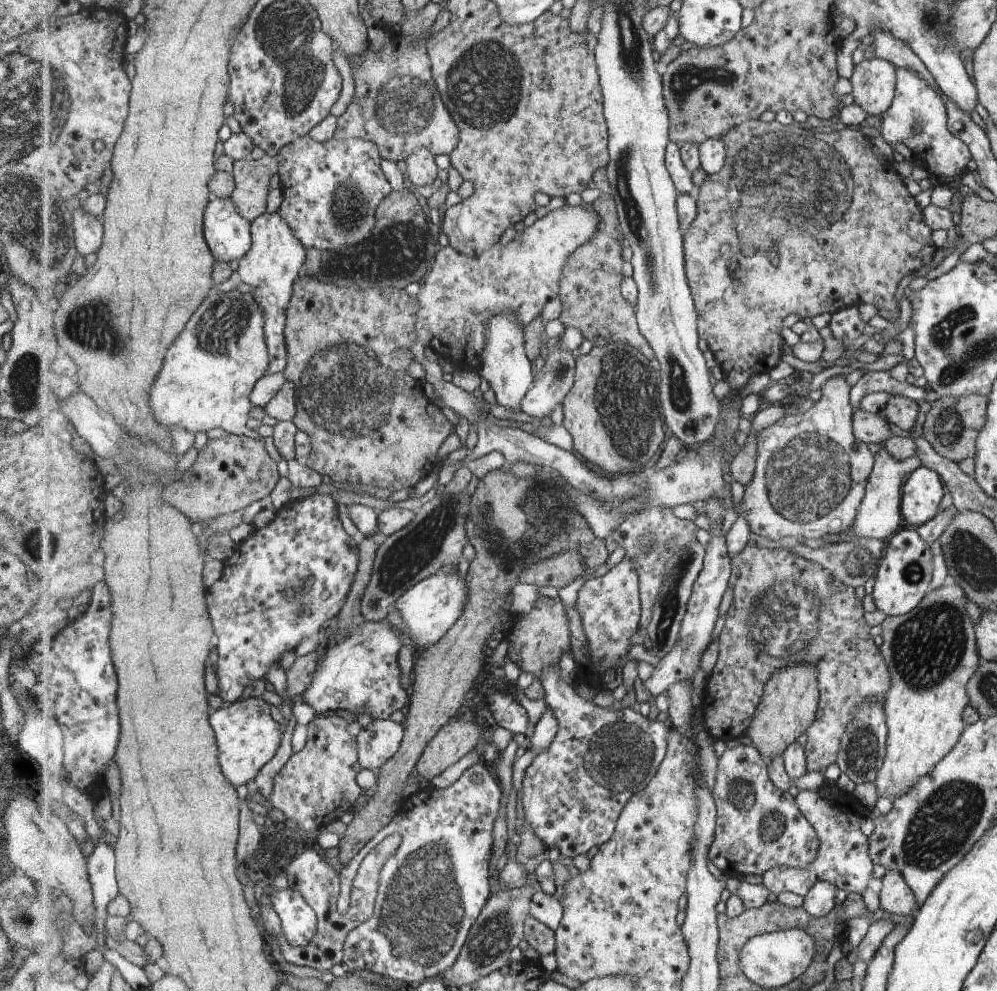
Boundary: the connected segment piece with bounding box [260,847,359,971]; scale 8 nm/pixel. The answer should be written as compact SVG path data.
M311 847L300 849L285 868L289 886L293 886L303 895L318 916L318 933L306 947L289 944L283 933L280 918L272 905L260 909L261 918L265 918L265 922L267 922L265 934L274 937L275 942L281 948L282 958L293 966L305 966L305 970L315 968L315 970L325 971L331 970L335 964L343 965L346 938L349 932L356 929L359 924L339 911L339 870L335 868L337 864L334 860L328 860L318 847Z

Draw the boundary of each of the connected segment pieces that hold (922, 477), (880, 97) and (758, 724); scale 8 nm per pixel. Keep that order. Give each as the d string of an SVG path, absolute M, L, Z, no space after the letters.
M919 464L900 490L900 514L911 526L921 526L937 514L943 486L934 470Z
M877 56L855 65L850 79L855 103L870 115L882 115L895 94L896 70L887 59Z
M808 663L776 670L769 679L759 708L746 736L751 740L767 762L783 755L801 734L808 732L816 721L820 709L820 682L818 670Z

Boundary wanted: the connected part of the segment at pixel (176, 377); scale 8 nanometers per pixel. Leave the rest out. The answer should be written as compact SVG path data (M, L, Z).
M237 289L216 292L201 304L183 333L168 350L163 368L157 374L153 384L153 417L169 430L183 428L193 432L209 432L213 428L222 428L229 434L249 436L266 440L256 430L249 430L247 422L253 410L251 393L255 385L263 378L270 367L270 354L264 331L266 314L252 293L239 292Z

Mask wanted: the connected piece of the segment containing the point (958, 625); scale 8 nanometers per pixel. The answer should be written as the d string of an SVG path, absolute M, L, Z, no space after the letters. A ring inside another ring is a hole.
M957 583L929 588L915 609L904 615L886 616L882 628L880 649L890 676L890 688L885 691L883 702L885 722L889 722L889 758L885 758L875 786L878 796L893 799L915 785L959 740L963 732L963 712L968 704L967 682L978 668L978 652L975 652L973 624L965 612L965 596Z

